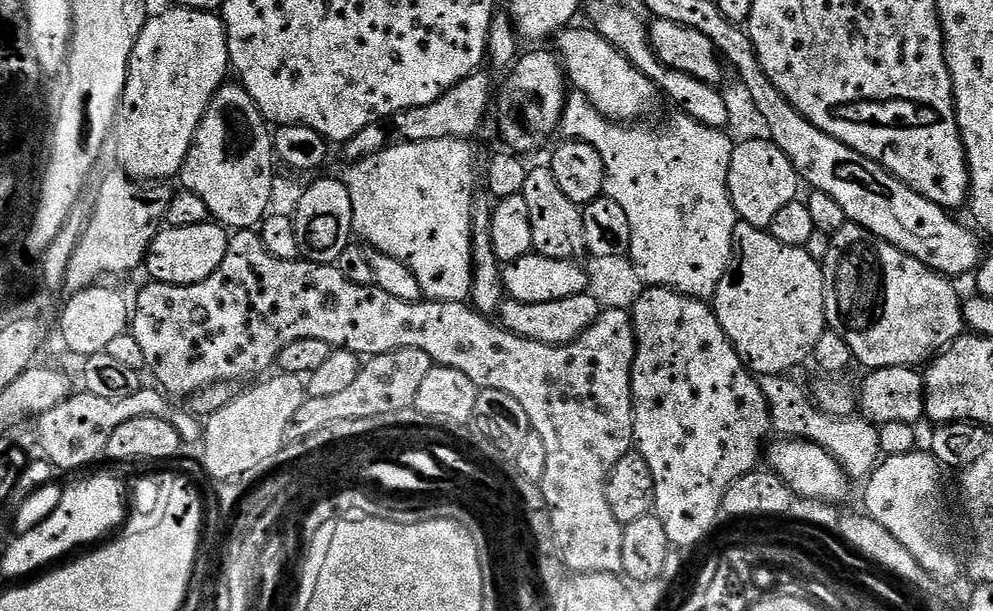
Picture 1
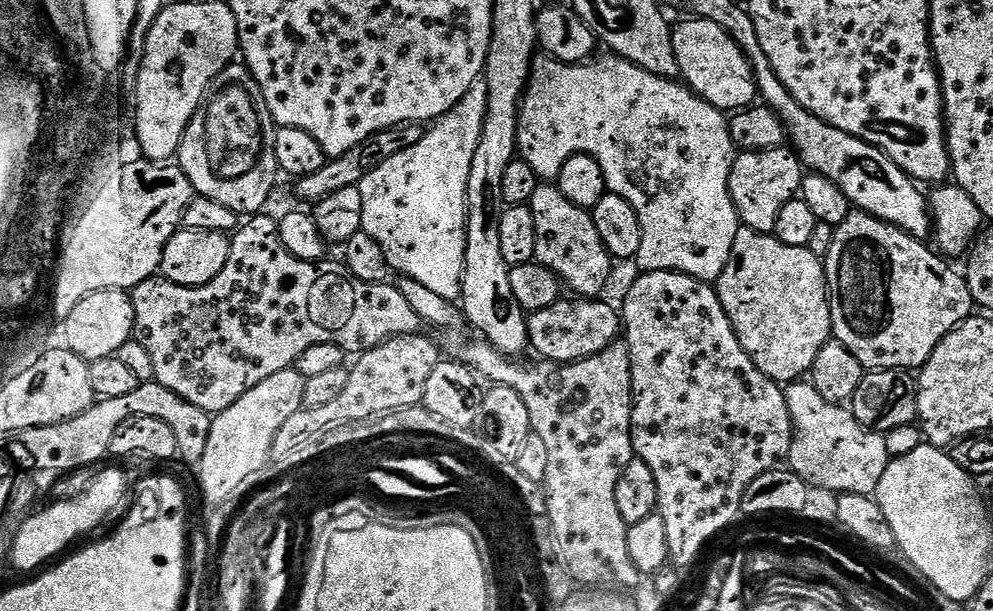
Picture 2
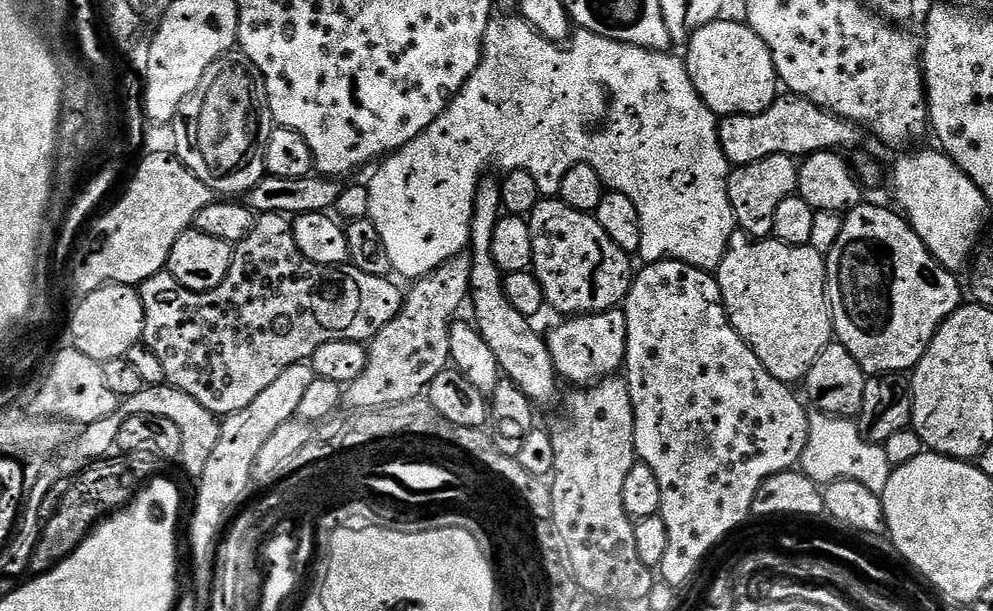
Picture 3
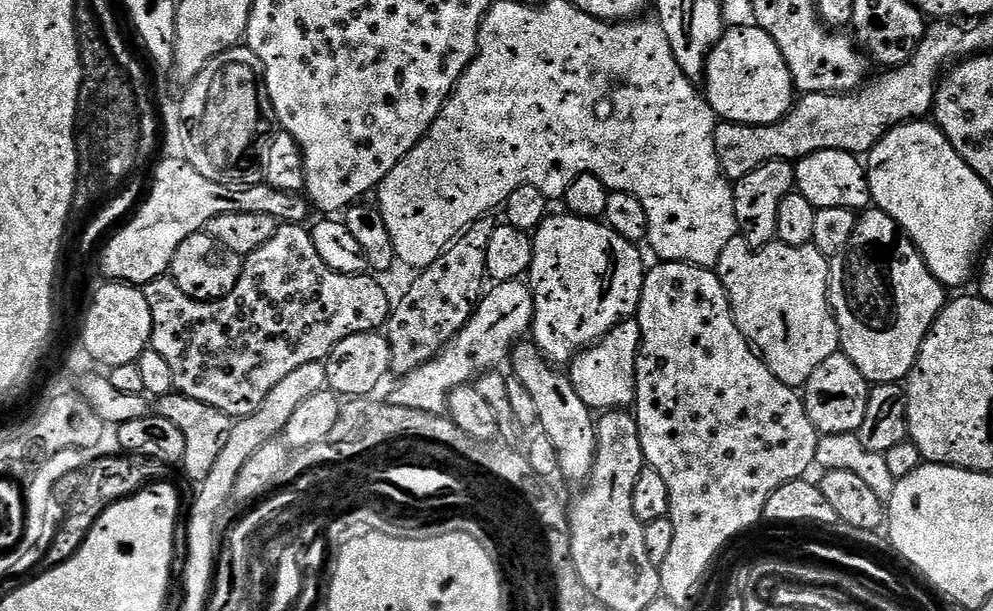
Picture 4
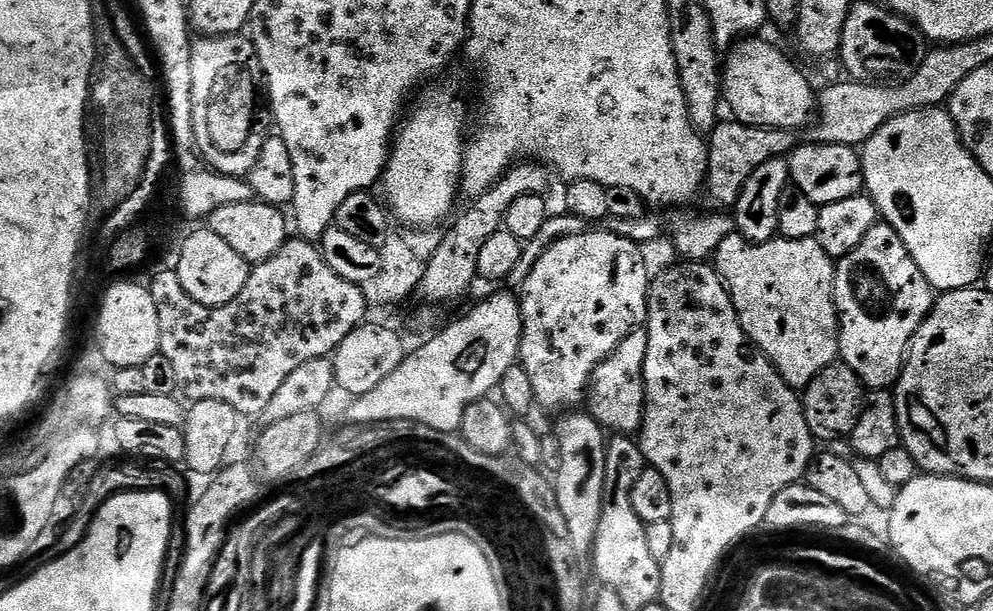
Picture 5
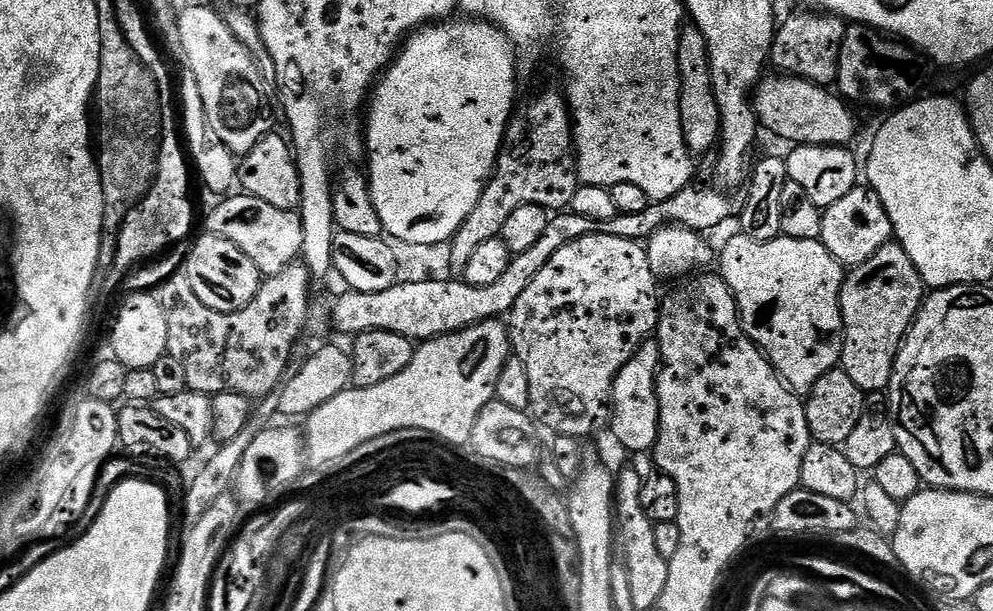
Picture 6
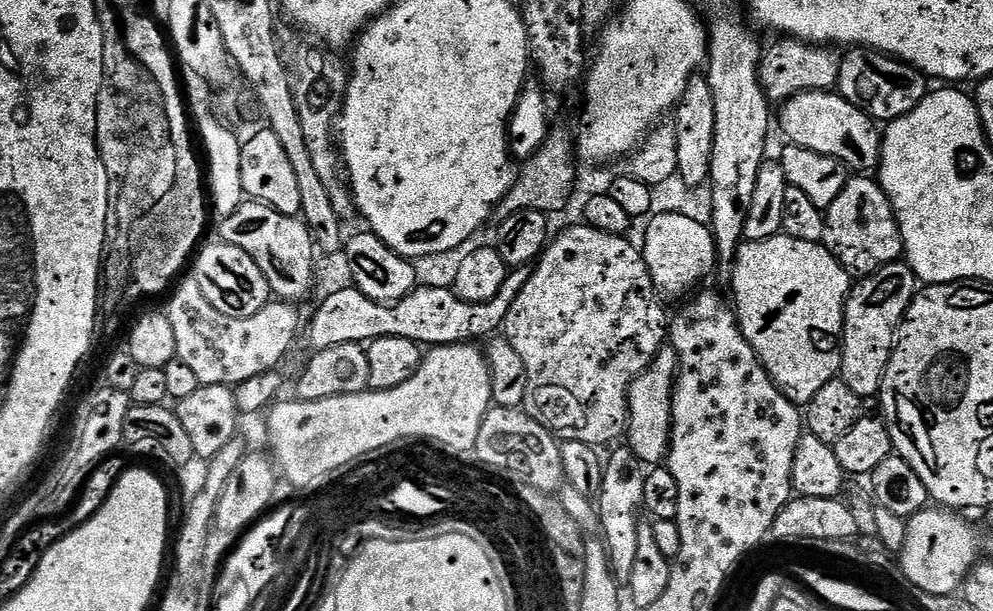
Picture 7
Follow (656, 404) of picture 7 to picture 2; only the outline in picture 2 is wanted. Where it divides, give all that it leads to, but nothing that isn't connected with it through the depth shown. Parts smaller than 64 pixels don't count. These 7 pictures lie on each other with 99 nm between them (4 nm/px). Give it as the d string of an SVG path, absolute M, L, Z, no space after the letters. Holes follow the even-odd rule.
M561 298L555 300L550 306L546 306L542 310L531 313L528 316L528 343L531 351L537 352L537 357L544 360L553 360L555 364L569 364L570 362L578 362L590 358L594 354L598 354L602 350L606 350L606 346L617 343L619 334L622 332L622 316L619 311L616 312L607 304L604 298Z

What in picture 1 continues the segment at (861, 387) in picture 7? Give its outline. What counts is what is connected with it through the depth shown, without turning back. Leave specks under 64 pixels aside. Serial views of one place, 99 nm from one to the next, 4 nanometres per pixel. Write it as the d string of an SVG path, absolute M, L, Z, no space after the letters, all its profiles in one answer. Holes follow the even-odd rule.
M849 222L842 226L842 230L836 232L836 235L832 237L830 254L822 261L822 267L824 269L824 309L826 310L826 318L828 319L828 328L831 331L842 334L842 338L846 338L855 363L857 365L865 364L865 369L910 368L927 365L929 361L939 356L948 345L953 344L959 336L965 335L964 305L962 303L962 296L956 293L956 288L952 285L955 283L949 277L943 276L941 272L935 272L930 266L918 262L918 258L914 258L910 254L898 250L898 246L892 246L890 242L886 242L882 238L870 234L870 230L866 230L862 226Z

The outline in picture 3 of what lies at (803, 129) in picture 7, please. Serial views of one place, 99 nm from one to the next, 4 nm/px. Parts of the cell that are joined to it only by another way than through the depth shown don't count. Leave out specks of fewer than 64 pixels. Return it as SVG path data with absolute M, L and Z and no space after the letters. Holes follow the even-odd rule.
M721 18L702 26L688 39L686 67L704 105L717 117L762 114L775 102L778 95L778 77L774 58L746 22Z

